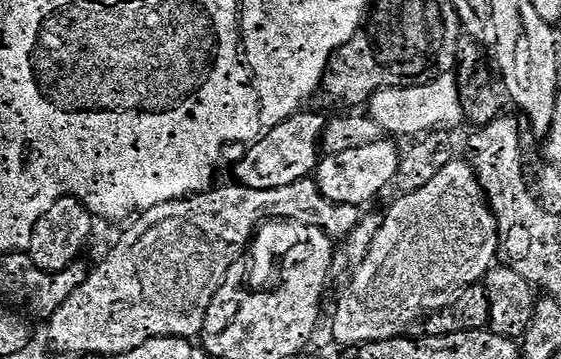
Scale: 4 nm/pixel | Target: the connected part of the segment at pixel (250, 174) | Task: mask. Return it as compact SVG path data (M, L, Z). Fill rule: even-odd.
M313 112L288 115L287 120L277 124L263 138L256 139L235 167L235 175L242 186L249 189L281 189L308 178L318 167L321 158L321 136L325 119ZM304 113L304 115L302 115Z

